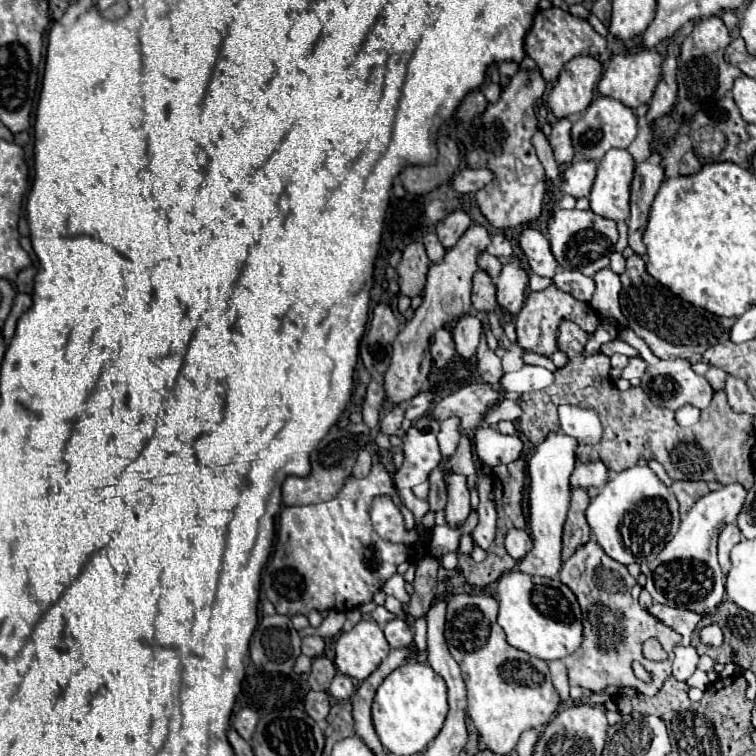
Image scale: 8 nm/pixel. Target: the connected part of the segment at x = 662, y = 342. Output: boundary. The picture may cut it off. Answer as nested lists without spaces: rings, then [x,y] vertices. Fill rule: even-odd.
[[[638,255],[626,259],[626,271],[620,275],[622,293],[620,293],[620,309],[628,319],[630,327],[638,337],[650,347],[650,351],[660,359],[692,359],[694,355],[702,355],[714,343],[720,343],[730,337],[730,329],[734,325],[732,319],[718,317],[710,311],[702,311],[688,301],[672,295],[664,285],[656,283],[648,271],[644,261]]]

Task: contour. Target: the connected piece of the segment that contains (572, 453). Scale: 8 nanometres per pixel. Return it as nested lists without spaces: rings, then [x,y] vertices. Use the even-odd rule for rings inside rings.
[[[550,431],[548,437],[536,447],[532,459],[528,461],[530,475],[530,533],[534,541],[534,549],[518,563],[518,569],[528,575],[556,577],[562,559],[562,527],[566,521],[566,513],[570,507],[570,475],[576,465],[576,449],[578,441],[564,431]]]

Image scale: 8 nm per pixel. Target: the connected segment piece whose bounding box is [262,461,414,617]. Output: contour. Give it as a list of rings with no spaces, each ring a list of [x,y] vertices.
[[[378,461],[372,465],[368,477],[348,477],[346,485],[332,501],[282,509],[274,557],[262,573],[262,589],[276,607],[276,613],[286,617],[308,615],[312,609],[318,613],[348,613],[372,601],[386,579],[396,573],[396,567],[408,559],[406,547],[386,543],[372,529],[370,503],[380,493],[386,493],[402,511],[406,527],[414,527],[414,515],[406,509],[392,477]]]

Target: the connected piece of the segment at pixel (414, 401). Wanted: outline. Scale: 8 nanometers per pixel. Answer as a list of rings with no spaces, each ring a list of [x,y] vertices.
[[[426,391],[426,393],[418,393],[416,397],[412,397],[410,401],[408,401],[408,405],[406,405],[406,419],[410,419],[410,421],[414,421],[414,419],[418,419],[418,417],[422,417],[428,409],[430,409],[430,403],[432,403],[432,393],[430,391]]]

